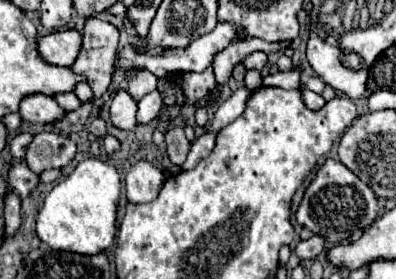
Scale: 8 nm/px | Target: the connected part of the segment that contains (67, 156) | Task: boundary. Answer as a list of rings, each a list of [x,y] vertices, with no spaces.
[[[43,131],[33,137],[25,161],[31,171],[41,173],[45,169],[53,169],[53,167],[61,169],[69,165],[71,159],[75,157],[75,151],[77,147],[71,139],[53,131]]]

